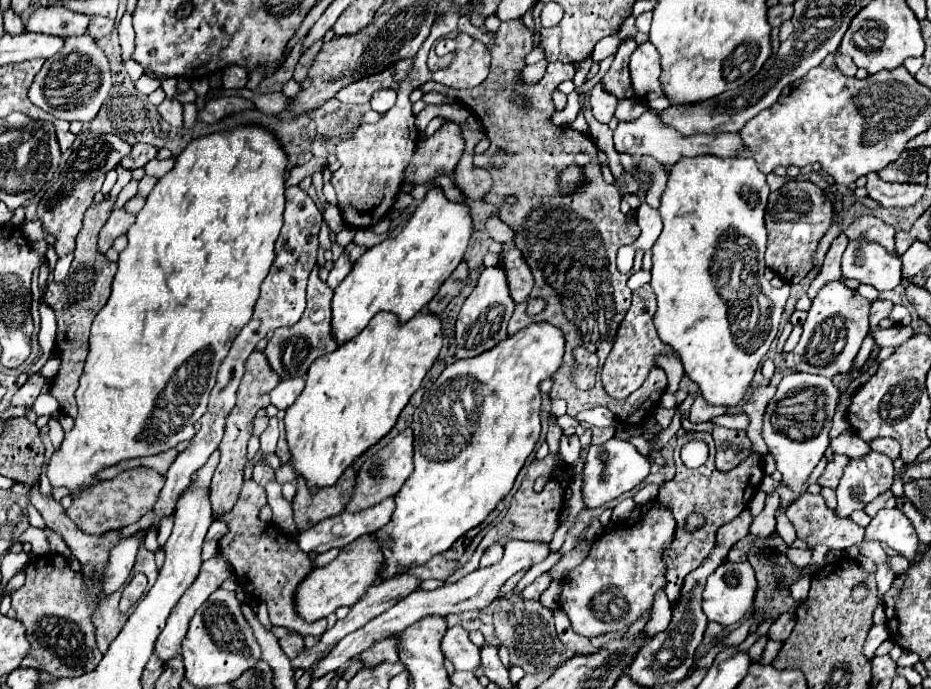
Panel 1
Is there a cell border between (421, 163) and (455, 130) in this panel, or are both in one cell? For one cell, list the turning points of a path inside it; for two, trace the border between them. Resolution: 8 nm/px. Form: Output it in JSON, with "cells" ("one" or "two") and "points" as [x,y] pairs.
{"cells":"one","points":[[427,150]]}

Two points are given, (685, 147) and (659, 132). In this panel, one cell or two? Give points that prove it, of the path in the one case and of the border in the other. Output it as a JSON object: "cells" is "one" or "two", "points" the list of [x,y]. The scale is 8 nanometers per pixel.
{"cells":"one","points":[[672,142]]}

